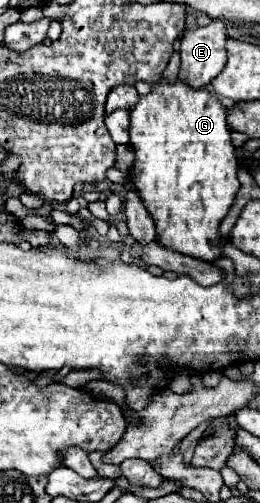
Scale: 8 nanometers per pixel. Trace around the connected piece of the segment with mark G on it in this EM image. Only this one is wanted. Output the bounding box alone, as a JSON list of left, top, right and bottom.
[131,79,239,261]

